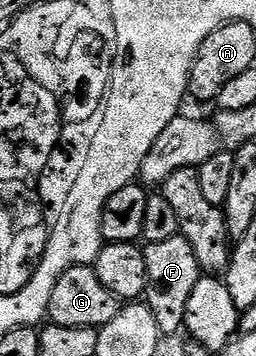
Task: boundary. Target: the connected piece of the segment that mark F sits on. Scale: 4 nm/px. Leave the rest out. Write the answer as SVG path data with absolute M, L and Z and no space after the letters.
M183 235L170 237L170 241L158 241L147 244L143 248L146 257L146 277L148 278L148 290L146 302L154 313L154 321L158 321L158 329L161 336L181 334L184 331L184 318L186 317L186 305L190 302L190 293L194 293L194 285L202 278L202 272L198 265L198 257L194 257L194 249L190 249L190 241L186 241Z

